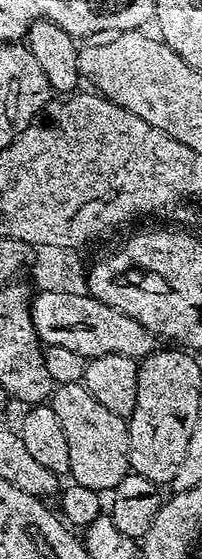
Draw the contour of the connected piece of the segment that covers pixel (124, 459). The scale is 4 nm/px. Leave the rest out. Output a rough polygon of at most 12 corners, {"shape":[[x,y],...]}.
{"shape":[[86,384],[48,405],[68,441],[69,478],[99,493],[131,474],[130,428]]}

